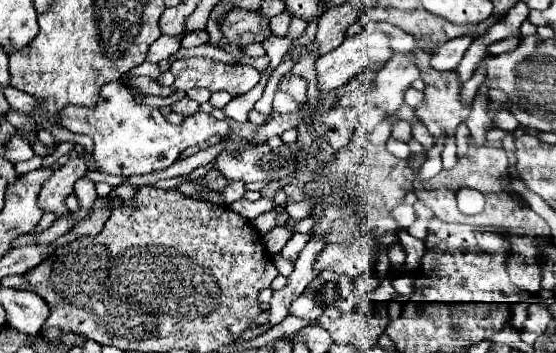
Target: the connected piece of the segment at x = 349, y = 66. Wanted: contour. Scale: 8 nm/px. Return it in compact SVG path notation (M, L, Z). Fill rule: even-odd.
M360 31L354 37L346 37L344 43L340 47L336 47L334 51L330 51L328 55L324 55L324 59L318 59L316 65L316 77L320 83L320 89L338 89L346 83L350 83L358 73L370 69L372 73L378 73L380 67L384 67L384 63L390 59L392 49L388 47L390 35L384 31Z

